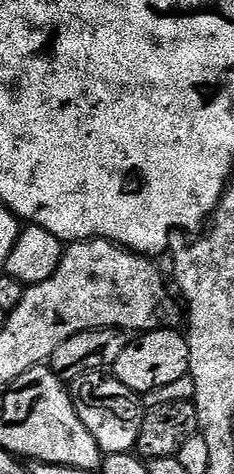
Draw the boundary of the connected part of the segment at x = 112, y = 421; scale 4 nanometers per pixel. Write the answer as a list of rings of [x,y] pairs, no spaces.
[[[95,370],[71,379],[72,403],[90,436],[100,445],[104,454],[126,454],[136,449],[138,432],[142,432],[142,420],[146,413],[141,395],[126,384],[113,378],[111,373]]]

